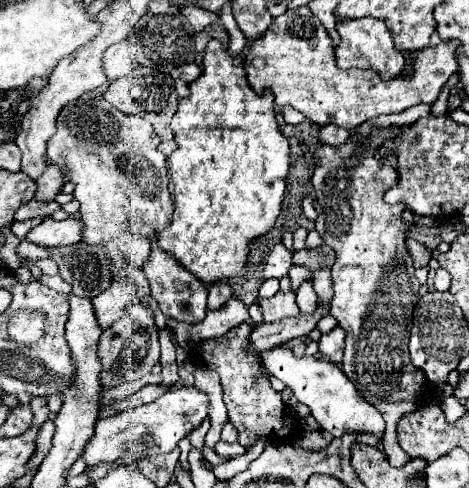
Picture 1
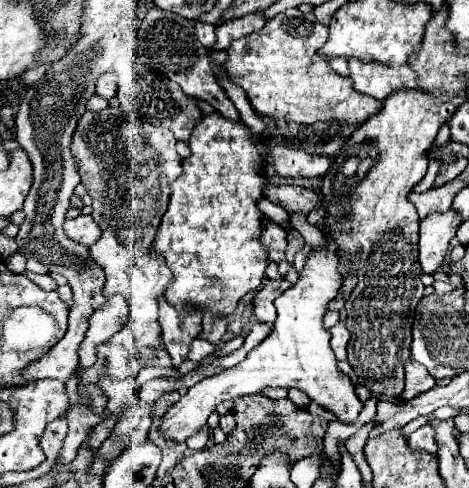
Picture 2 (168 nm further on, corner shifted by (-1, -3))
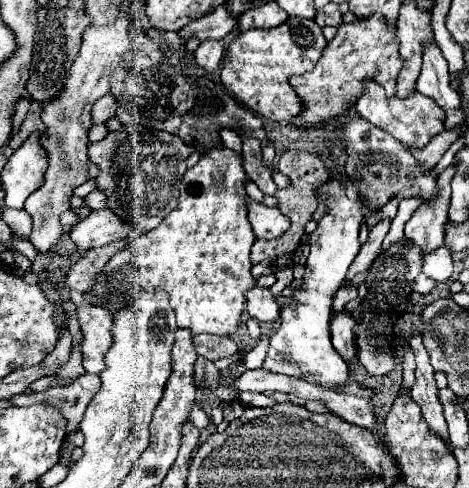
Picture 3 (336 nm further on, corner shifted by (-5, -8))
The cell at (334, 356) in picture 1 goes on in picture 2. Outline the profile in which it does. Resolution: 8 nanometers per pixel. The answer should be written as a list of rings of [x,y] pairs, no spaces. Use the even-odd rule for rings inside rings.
[[[337,323],[335,327],[329,329],[331,331],[331,347],[333,353],[339,361],[343,361],[347,357],[347,341],[349,341],[349,331],[345,327],[345,323]]]

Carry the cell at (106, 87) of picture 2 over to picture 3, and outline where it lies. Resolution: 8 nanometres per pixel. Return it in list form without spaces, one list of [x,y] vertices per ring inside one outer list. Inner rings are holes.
[[[105,94],[101,100],[95,102],[95,106],[91,110],[93,124],[105,124],[109,118],[115,116],[115,108],[117,108],[115,98],[111,94]]]

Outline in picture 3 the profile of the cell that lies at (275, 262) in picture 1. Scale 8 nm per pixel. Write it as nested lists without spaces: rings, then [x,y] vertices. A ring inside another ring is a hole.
[[[247,198],[247,212],[249,212],[249,222],[251,222],[257,238],[273,240],[289,228],[289,218],[281,216],[281,212],[277,208],[269,208],[251,198]]]

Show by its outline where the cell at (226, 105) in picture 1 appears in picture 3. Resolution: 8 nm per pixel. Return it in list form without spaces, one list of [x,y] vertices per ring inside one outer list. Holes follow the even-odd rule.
[[[221,148],[203,154],[183,176],[179,204],[173,214],[115,254],[95,276],[89,288],[89,294],[97,298],[95,306],[115,314],[121,308],[133,306],[133,288],[145,292],[161,288],[169,292],[179,328],[189,328],[193,336],[201,332],[231,336],[243,312],[243,294],[255,286],[249,260],[255,234],[247,232],[243,180],[241,156],[233,150]]]

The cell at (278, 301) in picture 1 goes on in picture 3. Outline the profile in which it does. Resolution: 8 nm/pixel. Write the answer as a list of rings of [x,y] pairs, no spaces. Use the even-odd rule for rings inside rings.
[[[251,288],[245,292],[247,310],[259,322],[275,322],[279,318],[279,306],[267,288]]]

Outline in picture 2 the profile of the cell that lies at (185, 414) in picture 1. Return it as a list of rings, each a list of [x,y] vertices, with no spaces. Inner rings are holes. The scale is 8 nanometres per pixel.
[[[327,245],[321,251],[309,251],[305,267],[299,273],[299,281],[275,299],[277,321],[271,335],[259,347],[255,347],[239,365],[189,387],[181,401],[173,403],[161,417],[161,435],[165,439],[185,443],[191,435],[199,433],[207,425],[211,411],[215,411],[219,403],[241,395],[257,395],[267,387],[301,389],[311,401],[319,403],[337,421],[345,425],[353,423],[357,419],[357,413],[361,413],[363,403],[355,395],[353,381],[337,369],[337,359],[329,345],[331,335],[323,327],[327,303],[337,295],[339,287],[339,259],[333,251],[333,245]]]

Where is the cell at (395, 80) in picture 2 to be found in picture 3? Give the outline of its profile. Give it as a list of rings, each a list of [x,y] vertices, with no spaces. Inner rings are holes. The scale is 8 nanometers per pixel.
[[[365,80],[365,92],[355,104],[357,112],[369,120],[371,124],[383,128],[391,136],[395,136],[399,142],[403,142],[409,148],[423,148],[433,136],[441,134],[445,130],[445,112],[435,104],[435,100],[425,98],[417,92],[417,96],[411,96],[409,100],[397,100],[387,98],[383,88],[379,84],[373,84],[373,80]]]

